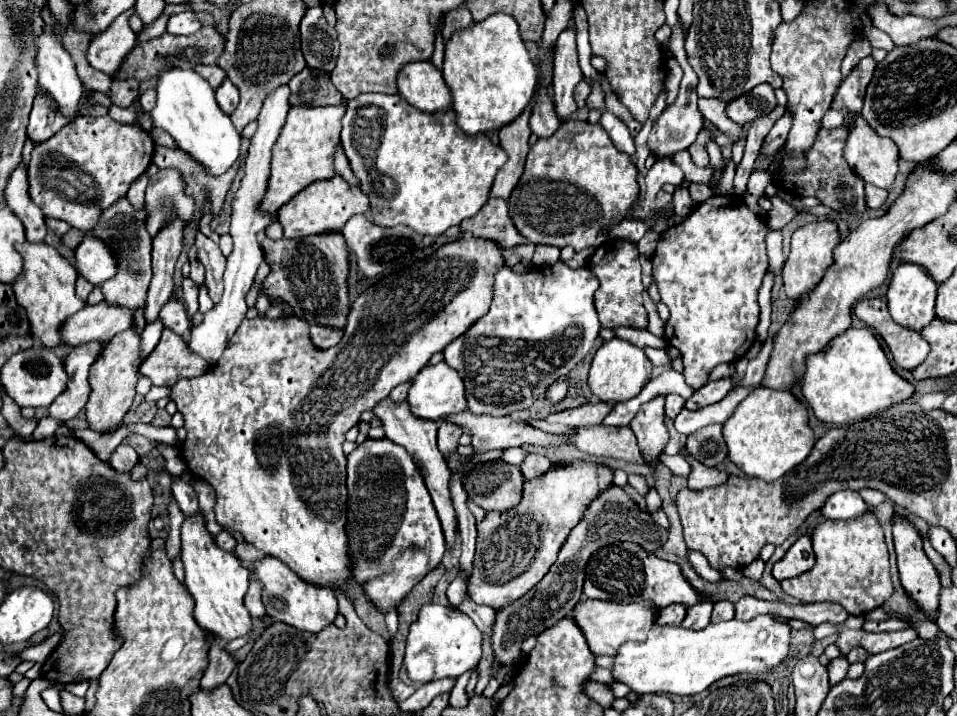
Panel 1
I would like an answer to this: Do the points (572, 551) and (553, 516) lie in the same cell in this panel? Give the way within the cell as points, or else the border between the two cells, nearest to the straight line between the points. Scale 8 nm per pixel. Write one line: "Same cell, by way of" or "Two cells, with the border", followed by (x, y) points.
Two cells, with the border (543, 578), (558, 560), (560, 549), (568, 540), (572, 529), (575, 529), (576, 525), (583, 521), (588, 507), (592, 504)

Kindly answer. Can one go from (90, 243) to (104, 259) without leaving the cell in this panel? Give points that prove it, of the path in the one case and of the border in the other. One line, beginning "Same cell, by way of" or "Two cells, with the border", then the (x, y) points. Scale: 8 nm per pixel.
Same cell, by way of (97, 251)

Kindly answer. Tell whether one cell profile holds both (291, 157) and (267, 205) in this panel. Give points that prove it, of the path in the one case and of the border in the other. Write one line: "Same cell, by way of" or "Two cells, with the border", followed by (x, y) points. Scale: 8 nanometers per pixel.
Same cell, by way of (286, 181)

